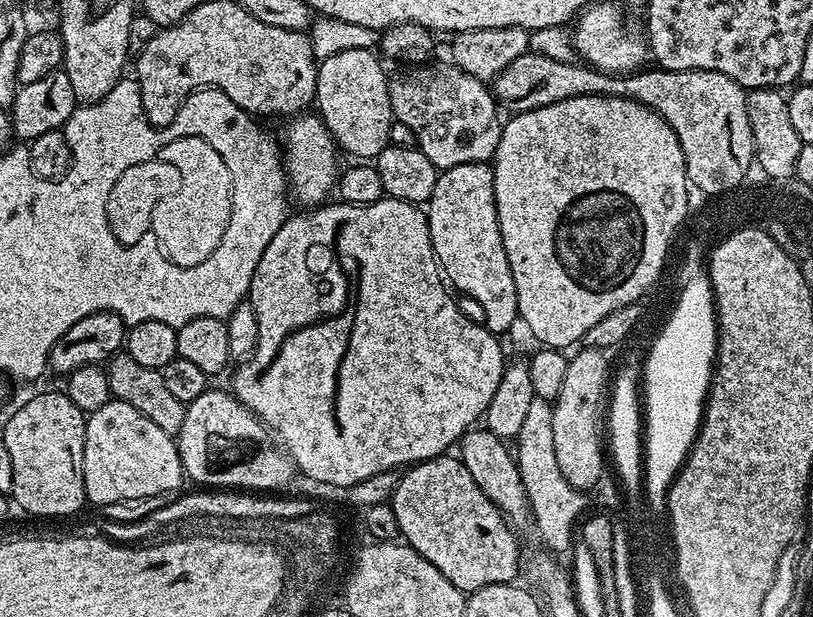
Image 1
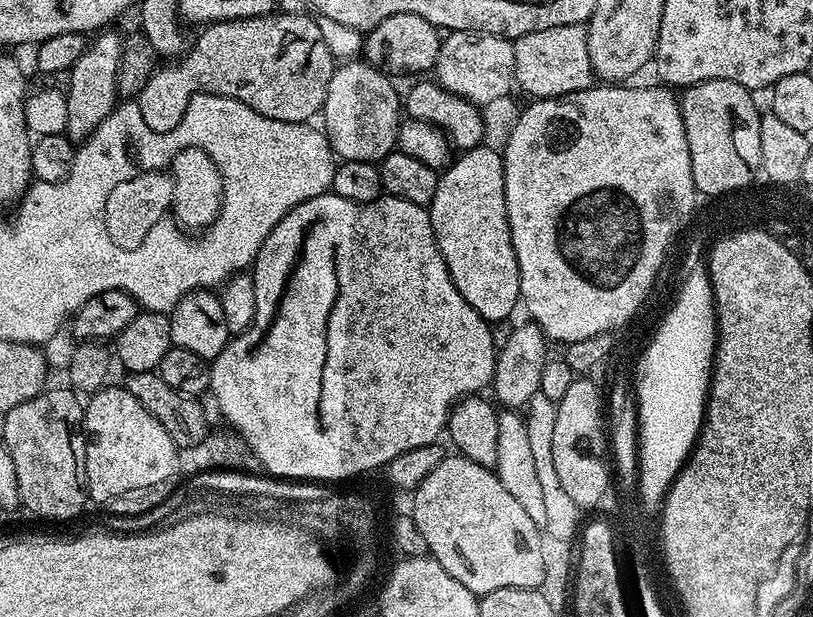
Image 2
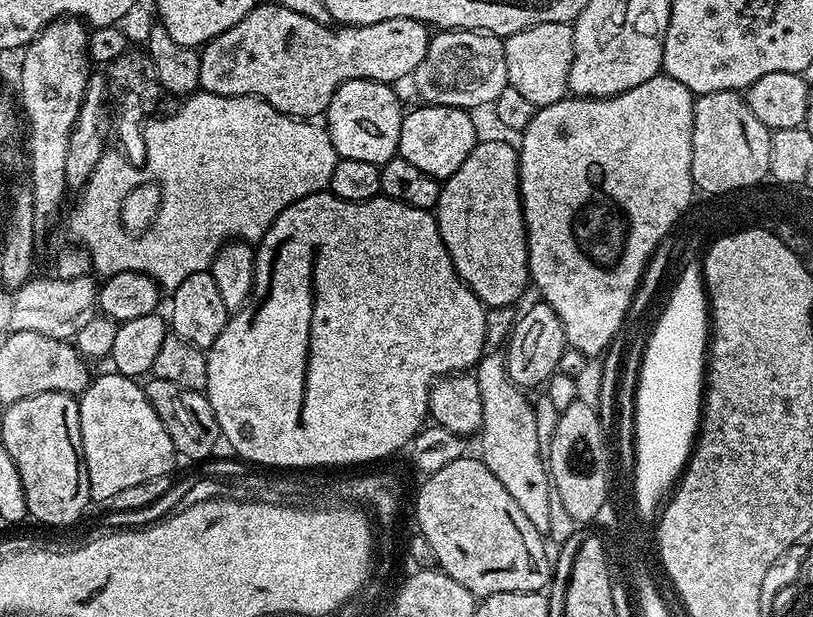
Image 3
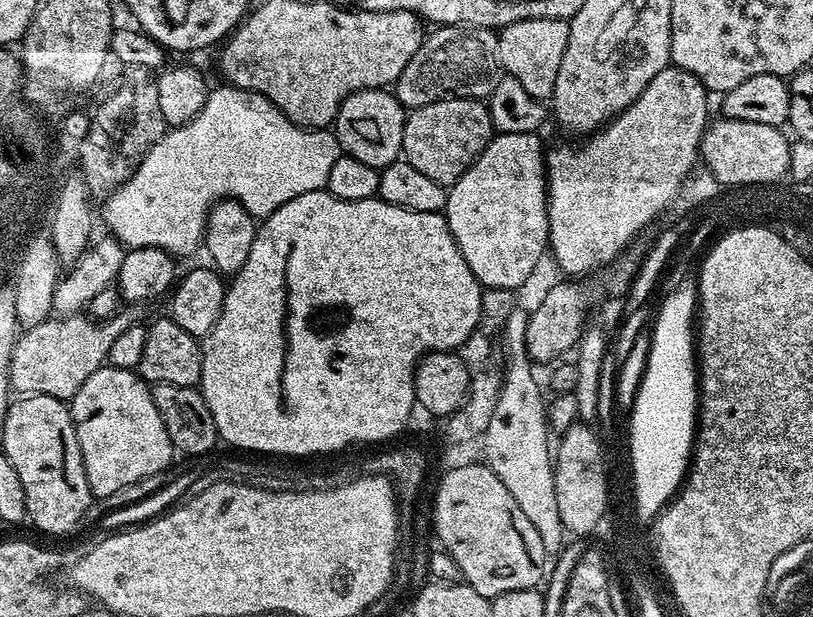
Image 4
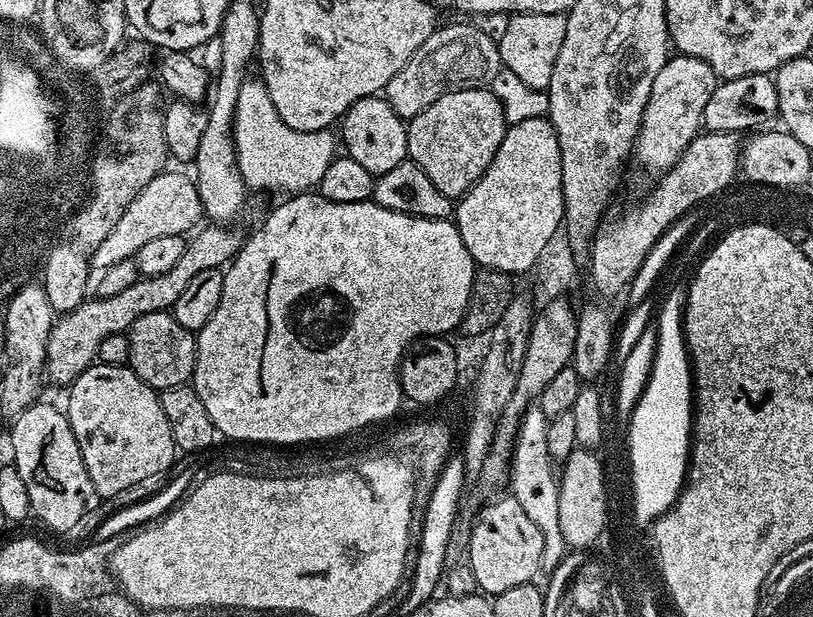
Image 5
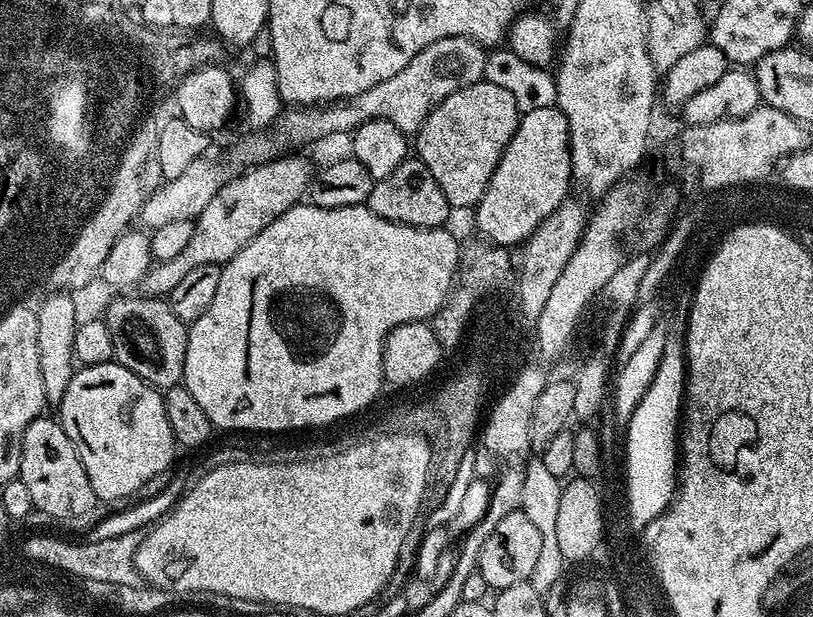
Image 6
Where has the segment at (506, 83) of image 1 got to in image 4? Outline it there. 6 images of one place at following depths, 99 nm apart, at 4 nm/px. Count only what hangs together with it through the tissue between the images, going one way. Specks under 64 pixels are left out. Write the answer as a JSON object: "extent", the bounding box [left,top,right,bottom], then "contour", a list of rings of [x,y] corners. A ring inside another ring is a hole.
{"extent":[699,118,791,181],"contour":[[[727,118],[713,119],[704,129],[704,140],[700,144],[699,159],[708,156],[709,163],[716,170],[721,180],[756,181],[772,179],[772,176],[789,173],[791,162],[790,140],[783,136],[783,131],[774,126],[766,126],[762,122],[742,122]]]}

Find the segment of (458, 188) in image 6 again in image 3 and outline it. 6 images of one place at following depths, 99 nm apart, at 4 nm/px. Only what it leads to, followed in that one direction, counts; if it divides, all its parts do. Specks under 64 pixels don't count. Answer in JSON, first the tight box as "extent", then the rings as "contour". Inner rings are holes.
{"extent":[398,104,478,181],"contour":[[[424,104],[411,112],[405,111],[402,118],[402,130],[398,138],[399,156],[418,170],[430,174],[438,181],[445,181],[474,150],[478,142],[476,124],[472,121],[473,113],[462,108],[451,108],[441,104]]]}

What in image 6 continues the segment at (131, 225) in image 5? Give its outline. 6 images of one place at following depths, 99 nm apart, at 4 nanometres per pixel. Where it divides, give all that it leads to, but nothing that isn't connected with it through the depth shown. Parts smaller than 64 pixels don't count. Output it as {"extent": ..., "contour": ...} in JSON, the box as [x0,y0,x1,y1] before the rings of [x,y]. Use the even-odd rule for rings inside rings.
{"extent":[138,130,279,230],"contour":[[[256,130],[245,140],[240,140],[228,152],[228,157],[224,161],[208,160],[209,158],[201,158],[190,162],[190,166],[182,174],[178,174],[178,178],[173,180],[165,180],[148,201],[142,206],[138,220],[145,229],[155,230],[166,226],[168,222],[178,222],[179,220],[195,221],[197,216],[202,214],[202,210],[206,210],[206,202],[210,202],[210,198],[214,198],[214,194],[218,194],[218,190],[222,190],[222,186],[227,180],[234,176],[239,176],[241,172],[253,168],[255,164],[264,164],[268,159],[273,157],[273,150],[279,148],[278,141],[272,139],[271,131]]]}

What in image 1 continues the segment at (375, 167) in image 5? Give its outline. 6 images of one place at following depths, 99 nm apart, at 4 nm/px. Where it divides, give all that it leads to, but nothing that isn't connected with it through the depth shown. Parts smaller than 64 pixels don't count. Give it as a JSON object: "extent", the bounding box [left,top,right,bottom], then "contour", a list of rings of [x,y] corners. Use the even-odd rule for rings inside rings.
{"extent":[315,49,394,162],"contour":[[[373,49],[344,50],[321,59],[316,69],[315,111],[336,139],[337,149],[364,162],[388,147],[388,135],[394,123],[388,93],[390,76],[384,73],[381,57],[376,54]]]}

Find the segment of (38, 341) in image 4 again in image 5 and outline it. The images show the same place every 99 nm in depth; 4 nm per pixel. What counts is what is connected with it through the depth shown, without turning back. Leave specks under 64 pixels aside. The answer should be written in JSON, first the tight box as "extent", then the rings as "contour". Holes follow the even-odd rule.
{"extent":[44,226,242,386],"contour":[[[228,226],[208,227],[212,228],[206,229],[205,232],[197,231],[191,237],[193,240],[189,239],[185,243],[182,258],[178,258],[176,265],[171,270],[166,270],[166,274],[138,278],[134,286],[129,286],[119,294],[85,299],[84,303],[74,310],[63,313],[53,323],[46,346],[44,367],[47,379],[52,379],[56,384],[71,386],[97,359],[98,346],[102,346],[102,341],[110,338],[110,334],[127,333],[133,322],[142,318],[142,314],[171,310],[174,302],[178,302],[182,290],[190,283],[190,278],[194,278],[194,274],[211,268],[223,269],[232,261],[240,250],[242,236],[231,232],[233,229]]]}

